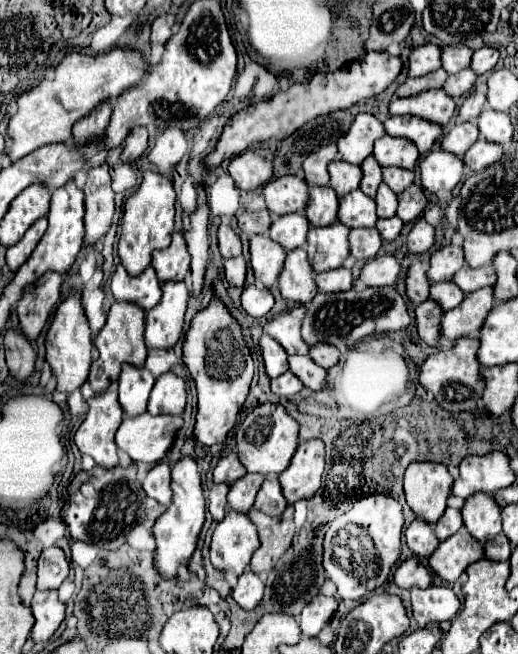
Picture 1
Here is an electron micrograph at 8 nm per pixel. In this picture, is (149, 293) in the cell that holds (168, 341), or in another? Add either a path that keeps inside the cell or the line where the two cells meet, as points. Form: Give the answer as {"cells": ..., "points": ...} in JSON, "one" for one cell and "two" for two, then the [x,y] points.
{"cells":"two","points":[[145,311],[151,310],[160,301],[161,283]]}

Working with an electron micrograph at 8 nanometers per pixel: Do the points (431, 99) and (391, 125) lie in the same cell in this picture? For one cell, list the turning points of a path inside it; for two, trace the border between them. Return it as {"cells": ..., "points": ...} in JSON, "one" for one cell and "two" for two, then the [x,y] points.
{"cells":"two","points":[[391,115],[419,116],[420,118],[424,118],[424,120],[437,122],[438,124],[441,124],[443,127],[446,127]]}

